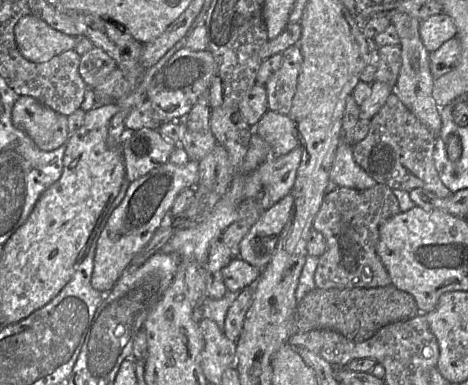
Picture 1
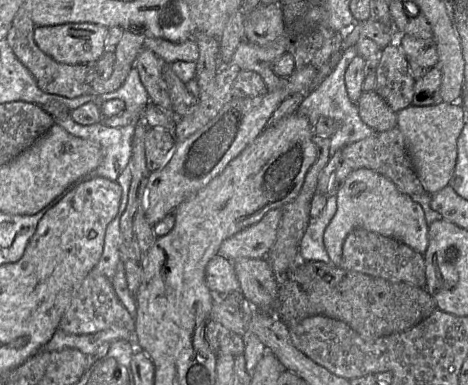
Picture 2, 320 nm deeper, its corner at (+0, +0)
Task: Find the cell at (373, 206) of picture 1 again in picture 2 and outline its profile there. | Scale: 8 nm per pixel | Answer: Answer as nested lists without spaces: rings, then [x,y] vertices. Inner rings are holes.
[[[356,228],[346,236],[339,267],[392,282],[405,282],[416,287],[426,287],[426,266],[423,254],[396,239],[362,228]]]

